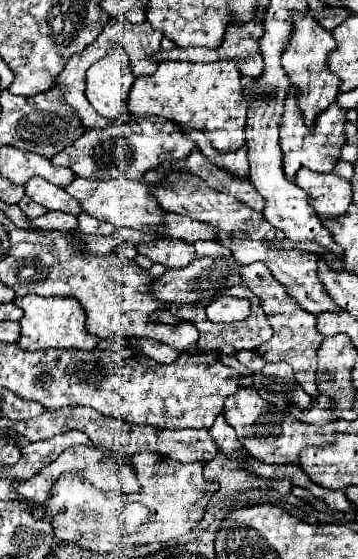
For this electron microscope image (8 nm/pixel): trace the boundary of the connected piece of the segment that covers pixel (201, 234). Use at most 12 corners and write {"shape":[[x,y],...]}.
{"shape":[[165,214],[171,238],[195,244],[213,240],[215,230],[181,214]]}

